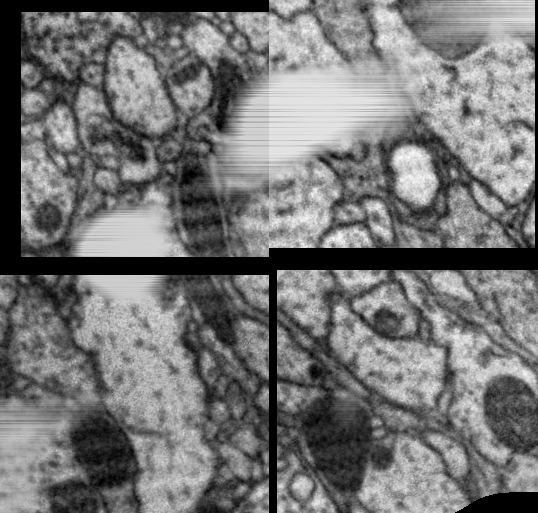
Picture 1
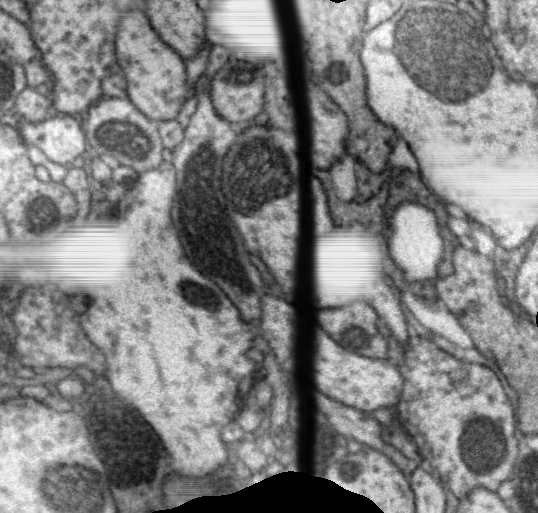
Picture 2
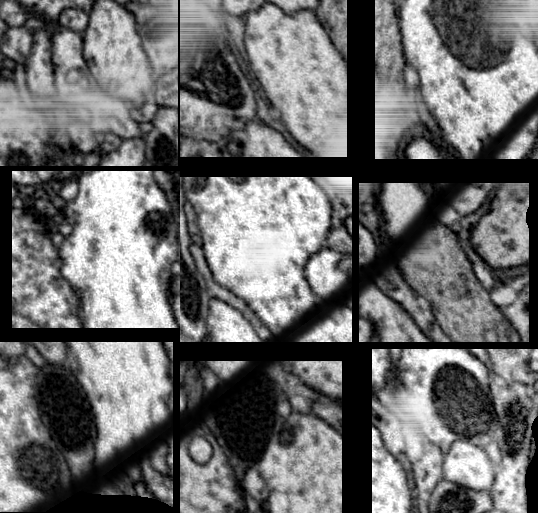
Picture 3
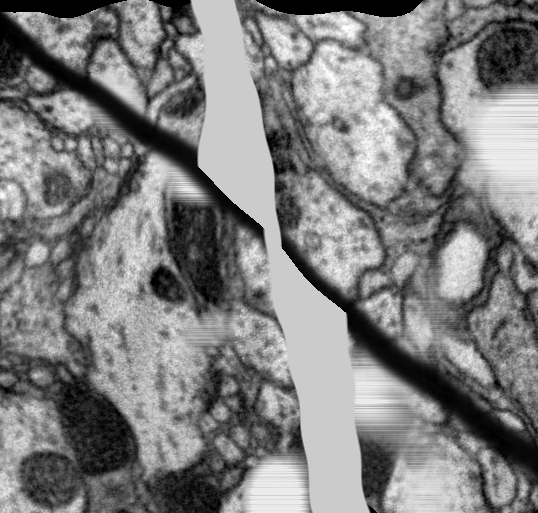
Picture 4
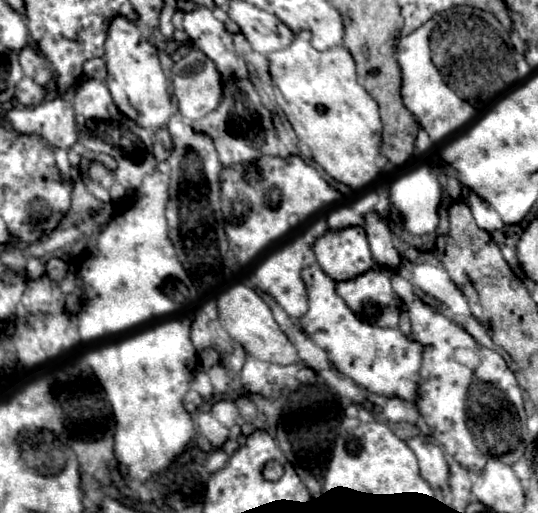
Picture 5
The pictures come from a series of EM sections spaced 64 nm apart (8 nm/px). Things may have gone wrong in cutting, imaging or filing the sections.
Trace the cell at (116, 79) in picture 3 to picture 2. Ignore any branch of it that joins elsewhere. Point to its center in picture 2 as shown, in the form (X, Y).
(157, 86)

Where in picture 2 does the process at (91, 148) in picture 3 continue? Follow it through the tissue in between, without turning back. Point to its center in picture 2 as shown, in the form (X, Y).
(102, 172)

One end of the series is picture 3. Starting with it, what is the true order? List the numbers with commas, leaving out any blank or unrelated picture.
3, 1, 5, 4, 2

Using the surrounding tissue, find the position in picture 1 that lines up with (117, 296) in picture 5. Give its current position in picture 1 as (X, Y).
(106, 300)

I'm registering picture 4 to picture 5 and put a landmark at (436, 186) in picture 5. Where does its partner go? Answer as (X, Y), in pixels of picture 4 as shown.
(485, 250)

